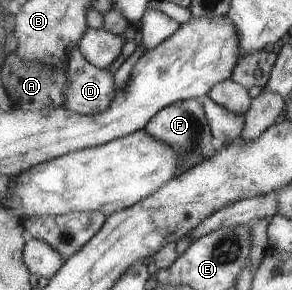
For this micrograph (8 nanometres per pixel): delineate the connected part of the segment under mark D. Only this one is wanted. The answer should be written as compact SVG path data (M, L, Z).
M78 47L70 50L65 64L68 82L64 90L63 108L79 115L104 111L116 93L113 75L89 64L81 56Z

